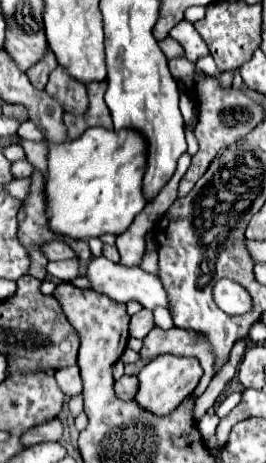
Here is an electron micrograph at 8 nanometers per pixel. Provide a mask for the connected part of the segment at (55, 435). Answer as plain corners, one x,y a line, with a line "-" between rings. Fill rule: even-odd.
58,418
50,420
50,422
44,422
40,426
34,426
30,430
26,430
20,438
20,442
24,446
32,446
32,444
40,444
40,442
46,442
46,440
58,440
62,436
62,424

